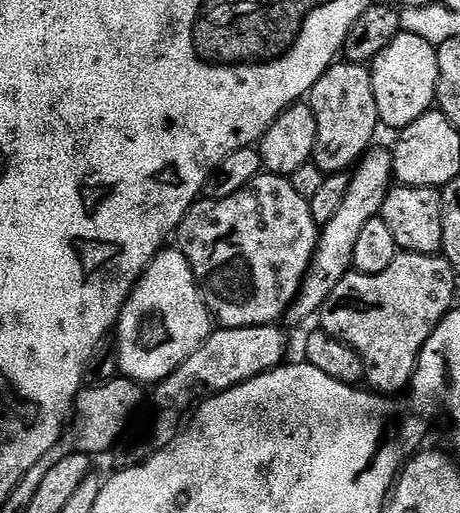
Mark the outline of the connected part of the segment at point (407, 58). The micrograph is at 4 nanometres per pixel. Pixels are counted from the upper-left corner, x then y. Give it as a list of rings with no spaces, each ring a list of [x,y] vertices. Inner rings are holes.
[[[399,32],[390,45],[369,65],[372,90],[376,94],[379,121],[393,130],[412,126],[416,118],[435,107],[434,91],[438,81],[438,50],[435,45],[416,38],[416,34]]]

